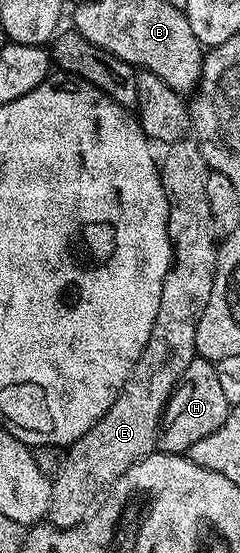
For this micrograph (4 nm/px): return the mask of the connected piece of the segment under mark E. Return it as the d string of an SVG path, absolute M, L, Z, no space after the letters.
M139 70L136 89L138 90L136 118L142 125L143 133L151 144L159 148L166 147L166 160L163 158L159 162L158 172L162 175L164 193L168 197L168 233L172 262L170 272L164 277L164 285L160 293L160 309L156 313L156 325L152 325L152 337L148 337L148 345L144 345L144 353L140 361L136 361L128 381L124 381L124 389L120 389L120 397L116 397L112 409L108 409L108 413L104 413L104 417L100 417L100 421L96 421L96 425L92 425L92 429L84 433L84 437L80 437L65 448L64 469L60 469L60 473L50 484L48 519L55 527L78 527L86 522L98 510L102 500L113 492L116 481L120 481L120 477L124 477L124 473L128 473L128 469L132 469L136 461L155 454L158 446L158 428L162 426L162 412L166 410L166 402L170 400L170 394L181 381L184 369L188 369L190 362L196 358L196 325L200 325L204 305L208 305L208 297L212 297L212 285L218 264L218 247L216 239L214 243L216 232L212 221L212 209L208 209L208 177L211 170L200 153L198 140L194 138L190 126L190 112L183 96L173 91L160 77L156 77L156 73Z

